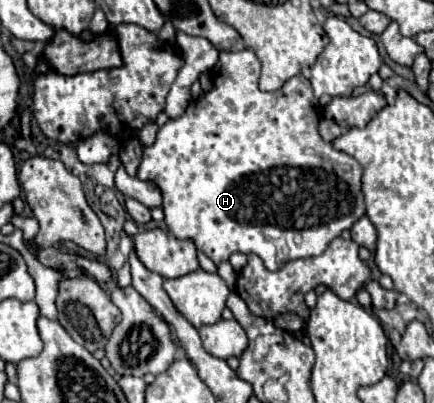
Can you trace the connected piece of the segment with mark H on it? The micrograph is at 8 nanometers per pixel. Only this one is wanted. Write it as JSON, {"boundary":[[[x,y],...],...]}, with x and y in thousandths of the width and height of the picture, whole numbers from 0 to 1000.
{"boundary":[[[565,119],[555,129],[509,129],[505,154],[486,174],[491,223],[468,233],[449,253],[440,253],[422,288],[412,288],[408,298],[385,298],[385,308],[366,318],[357,357],[329,367],[329,397],[325,397],[316,437],[320,437],[320,447],[348,447],[366,462],[366,471],[376,481],[380,551],[385,551],[385,561],[389,561],[389,571],[399,576],[403,591],[440,596],[454,610],[454,620],[477,630],[495,655],[509,655],[514,645],[528,645],[528,635],[537,625],[555,625],[555,630],[592,630],[592,635],[601,635],[601,645],[611,650],[611,660],[620,670],[638,670],[647,655],[634,645],[634,605],[629,605],[634,596],[652,591],[666,610],[666,630],[661,630],[657,650],[661,645],[684,645],[684,640],[735,635],[758,610],[758,600],[767,591],[786,586],[790,571],[809,566],[841,531],[841,506],[836,506],[836,476],[832,476],[832,412],[827,412],[827,402],[813,387],[804,387],[786,372],[772,372],[767,357],[744,352],[744,342],[730,328],[730,303],[735,303],[735,288],[740,288],[740,258],[721,238],[717,203],[703,189],[689,184],[689,189],[675,189],[671,199],[661,199],[634,228],[601,228],[592,218],[597,174],[601,174],[601,154],[592,149],[592,139],[578,119]]]}

